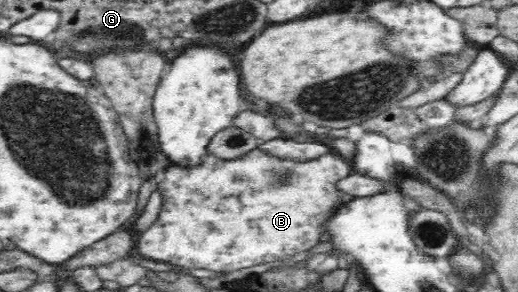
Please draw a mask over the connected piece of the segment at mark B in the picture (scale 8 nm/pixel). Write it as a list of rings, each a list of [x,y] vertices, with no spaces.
[[[259,148],[253,149],[245,153],[237,159],[220,159],[214,154],[209,153],[204,161],[195,166],[183,166],[171,164],[167,167],[161,182],[158,183],[157,190],[163,197],[162,211],[159,213],[159,218],[142,234],[137,240],[135,254],[147,260],[152,260],[157,263],[165,263],[180,267],[180,269],[189,269],[193,274],[200,274],[203,270],[229,270],[229,272],[237,272],[241,268],[249,268],[249,266],[257,266],[257,264],[269,264],[287,256],[302,256],[307,255],[307,251],[317,246],[324,239],[325,226],[342,206],[342,192],[337,189],[337,182],[347,178],[353,172],[353,164],[345,161],[345,158],[338,155],[336,152],[329,152],[321,155],[319,158],[311,159],[310,161],[293,161],[293,159],[280,159],[265,153],[265,150]]]

